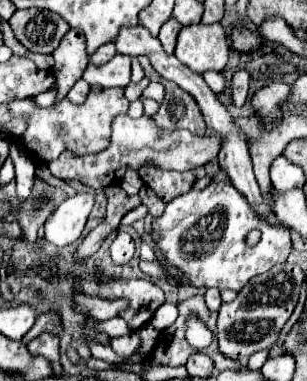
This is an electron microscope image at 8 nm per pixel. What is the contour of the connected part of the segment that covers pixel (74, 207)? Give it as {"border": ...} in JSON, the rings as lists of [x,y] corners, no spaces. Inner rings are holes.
{"border":[[[87,191],[67,197],[53,213],[53,217],[45,223],[45,239],[59,247],[77,241],[79,235],[83,233],[85,221],[93,205],[95,205],[95,197]]]}

